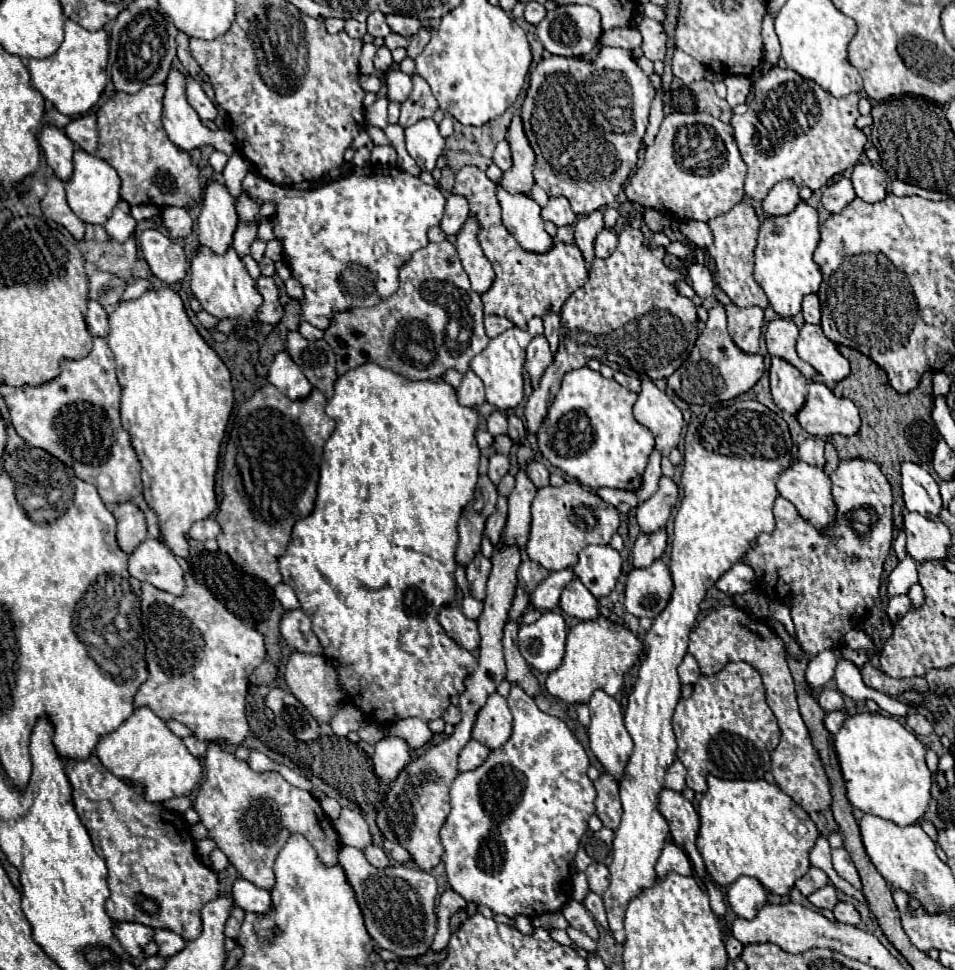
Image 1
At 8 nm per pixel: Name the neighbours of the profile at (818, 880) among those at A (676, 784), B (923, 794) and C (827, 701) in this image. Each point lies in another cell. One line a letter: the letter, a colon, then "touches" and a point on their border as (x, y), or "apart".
A: apart
B: apart
C: apart

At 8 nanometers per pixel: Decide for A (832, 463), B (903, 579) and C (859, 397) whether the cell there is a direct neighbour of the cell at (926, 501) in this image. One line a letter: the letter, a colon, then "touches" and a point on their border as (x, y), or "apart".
A: apart
B: apart
C: touches (901, 476)

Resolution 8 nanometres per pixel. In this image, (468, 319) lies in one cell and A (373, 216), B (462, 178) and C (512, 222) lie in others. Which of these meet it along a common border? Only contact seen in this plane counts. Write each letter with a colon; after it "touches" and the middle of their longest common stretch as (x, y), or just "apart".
A: touches (382, 297)
B: touches (482, 304)
C: apart

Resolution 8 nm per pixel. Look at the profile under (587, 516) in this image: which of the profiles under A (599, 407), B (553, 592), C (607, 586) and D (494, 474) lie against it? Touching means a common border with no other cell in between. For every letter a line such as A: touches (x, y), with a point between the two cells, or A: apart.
A: touches (586, 487)
B: touches (561, 570)
C: touches (586, 546)
D: apart

